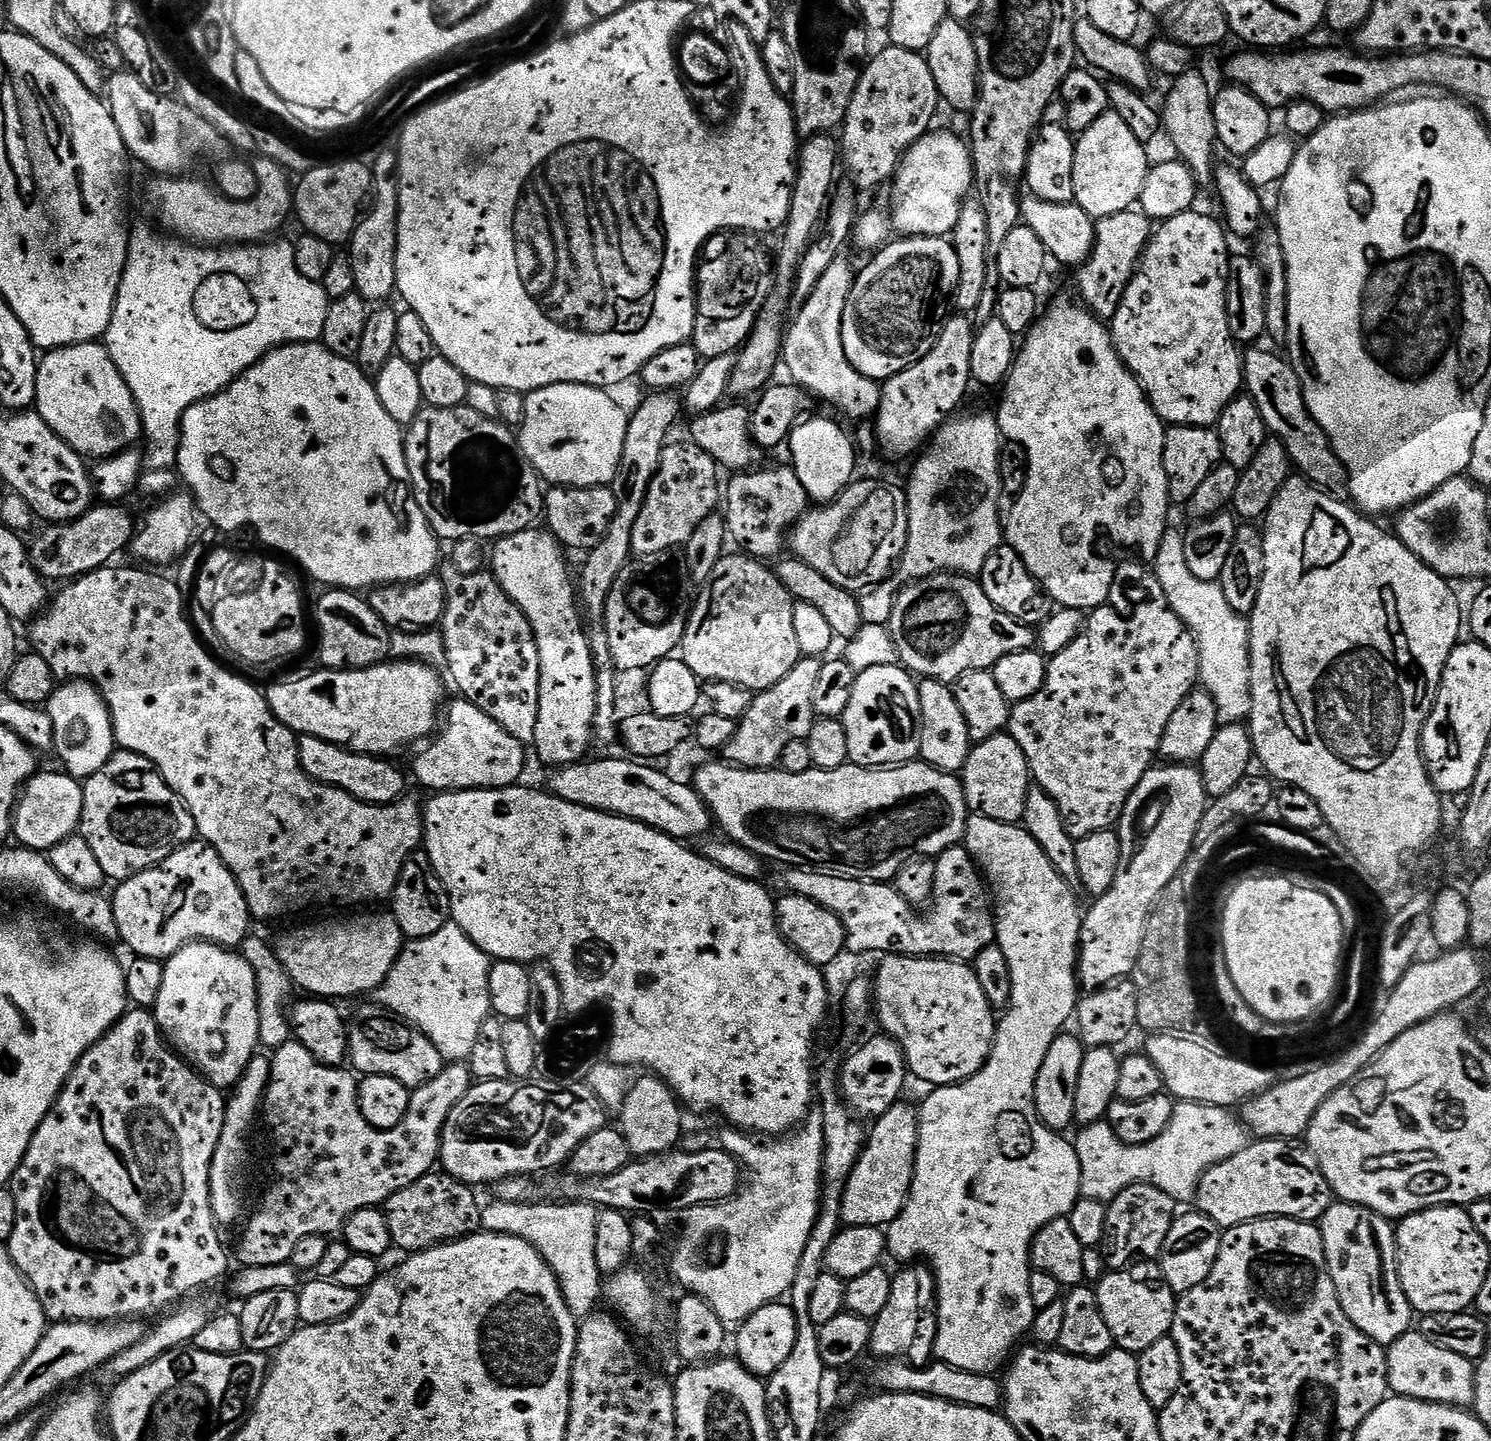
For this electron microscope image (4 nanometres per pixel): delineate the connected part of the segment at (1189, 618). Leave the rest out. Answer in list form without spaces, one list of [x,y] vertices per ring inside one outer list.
[[[1170,526],[1164,532],[1154,561],[1154,579],[1166,594],[1166,602],[1174,614],[1192,631],[1198,646],[1199,687],[1214,698],[1221,724],[1238,724],[1252,714],[1252,650],[1250,624],[1245,617],[1230,610],[1226,594],[1218,582],[1202,582],[1190,574],[1186,566],[1184,532]]]

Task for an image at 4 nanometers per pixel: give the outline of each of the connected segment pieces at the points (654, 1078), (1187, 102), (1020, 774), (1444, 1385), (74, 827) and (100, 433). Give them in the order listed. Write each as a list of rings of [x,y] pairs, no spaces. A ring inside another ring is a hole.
[[[655,1074],[641,1076],[644,1076],[641,1080],[631,1081],[618,1117],[618,1127],[624,1133],[628,1151],[636,1158],[673,1151],[679,1145],[681,1137],[679,1120],[682,1106],[676,1093]]]
[[[1188,69],[1171,81],[1172,86],[1160,113],[1163,131],[1172,140],[1178,152],[1177,157],[1191,169],[1197,181],[1204,184],[1211,183],[1214,178],[1212,154],[1216,151],[1217,139],[1212,108],[1214,94],[1207,80],[1197,70]]]
[[[1001,734],[979,741],[965,759],[962,783],[969,813],[994,818],[994,822],[1003,824],[1023,821],[1030,773],[1026,754],[1022,754],[1022,746],[1012,736]]]
[[[1409,1330],[1402,1338],[1387,1345],[1388,1387],[1397,1396],[1408,1396],[1411,1400],[1425,1400],[1428,1404],[1448,1404],[1451,1408],[1472,1408],[1474,1402],[1473,1361],[1462,1358],[1442,1346],[1434,1346],[1418,1330]]]
[[[63,770],[37,771],[19,793],[12,818],[12,830],[23,847],[47,854],[58,842],[77,835],[82,818],[84,786]]]
[[[103,343],[71,344],[69,348],[53,348],[48,357],[40,360],[38,370],[38,390],[36,391],[35,415],[42,417],[46,426],[65,440],[80,457],[99,462],[117,456],[119,452],[129,451],[132,444],[141,439],[140,411],[134,398]]]

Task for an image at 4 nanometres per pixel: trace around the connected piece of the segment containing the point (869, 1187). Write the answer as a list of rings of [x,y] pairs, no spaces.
[[[897,1102],[886,1114],[875,1117],[876,1124],[866,1136],[858,1162],[844,1187],[840,1203],[840,1219],[849,1228],[866,1226],[883,1229],[892,1224],[912,1189],[916,1169],[916,1151],[920,1141],[920,1118],[917,1105]]]

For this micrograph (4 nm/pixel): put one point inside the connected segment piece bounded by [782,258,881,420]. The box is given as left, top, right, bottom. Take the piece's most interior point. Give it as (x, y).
(812, 350)

